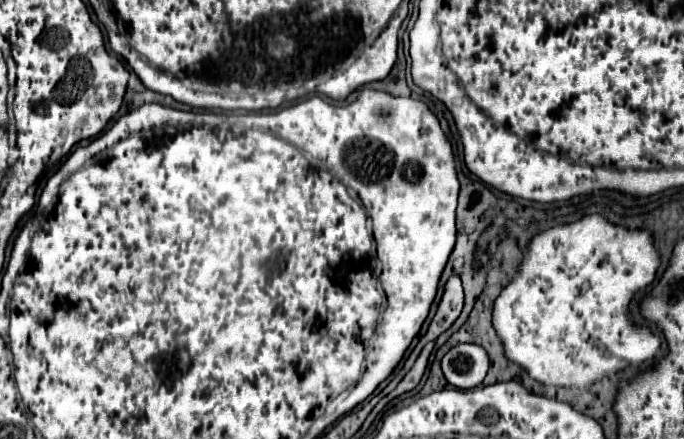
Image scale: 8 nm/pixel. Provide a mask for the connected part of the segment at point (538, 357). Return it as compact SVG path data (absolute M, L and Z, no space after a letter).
M590 215L590 217L584 217L572 225L562 225L562 227L554 227L554 229L548 229L544 233L538 233L532 241L530 241L530 247L528 247L528 253L524 257L524 263L522 263L522 271L510 281L510 285L500 293L500 297L496 299L494 303L494 327L502 339L502 345L504 345L504 353L506 353L506 359L518 363L520 367L524 367L530 377L534 377L536 381L544 383L544 385L554 385L554 387L580 387L580 389L586 389L590 383L594 383L596 379L603 379L610 377L614 371L622 371L630 365L644 365L644 363L650 363L656 359L658 355L658 349L660 349L660 339L656 335L650 333L650 329L646 325L632 325L630 319L628 319L628 301L632 299L632 295L650 285L654 281L654 275L656 275L656 269L660 265L660 259L658 259L658 253L656 253L656 247L654 247L654 239L648 231L628 231L624 227L616 227L616 225L610 225L604 221L602 215Z

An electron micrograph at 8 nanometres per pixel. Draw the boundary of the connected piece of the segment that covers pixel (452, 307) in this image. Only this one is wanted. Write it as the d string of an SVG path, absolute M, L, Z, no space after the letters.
M452 275L446 281L442 301L440 301L438 311L436 311L436 315L434 315L432 323L430 323L430 329L428 329L432 339L436 339L440 333L444 333L458 319L458 315L462 311L462 303L464 303L464 293L462 293L460 277Z

